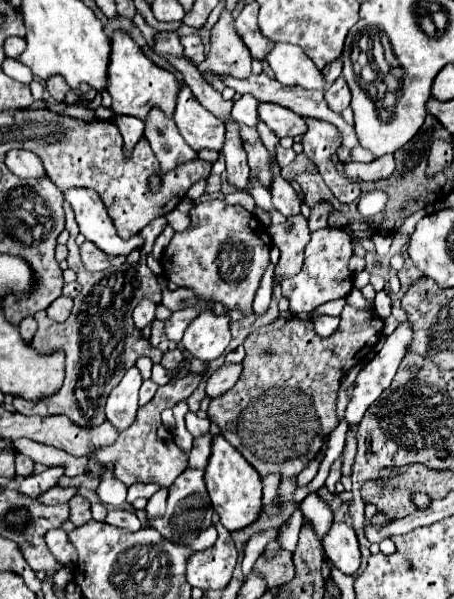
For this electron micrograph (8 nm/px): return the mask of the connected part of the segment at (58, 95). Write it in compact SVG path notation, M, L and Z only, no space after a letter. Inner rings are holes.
M51 77L51 79L47 79L47 83L45 83L45 87L47 87L47 91L49 91L49 95L55 99L55 101L59 101L59 103L65 103L65 95L69 93L69 85L63 81L63 77Z

